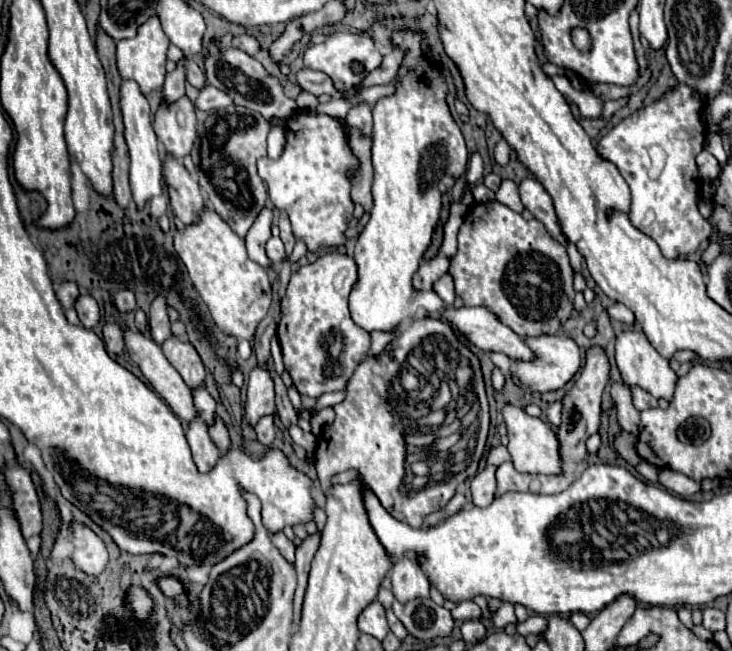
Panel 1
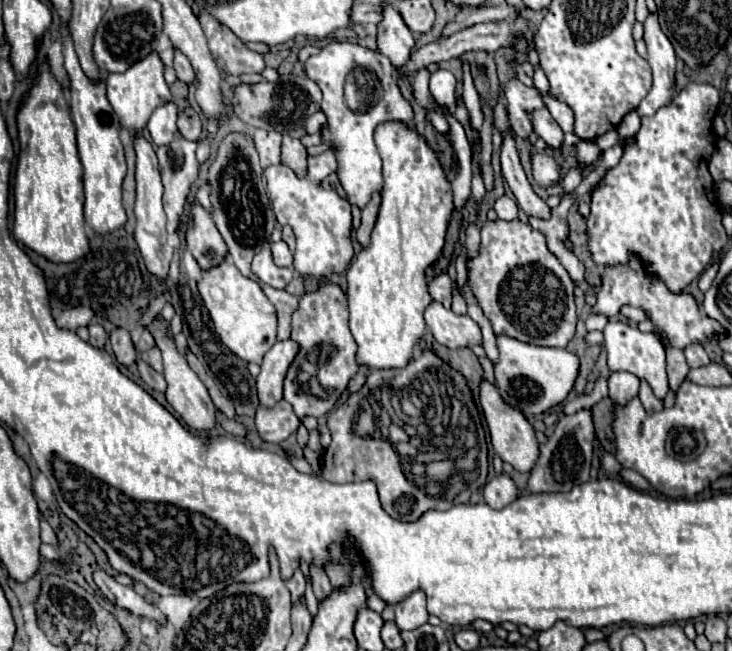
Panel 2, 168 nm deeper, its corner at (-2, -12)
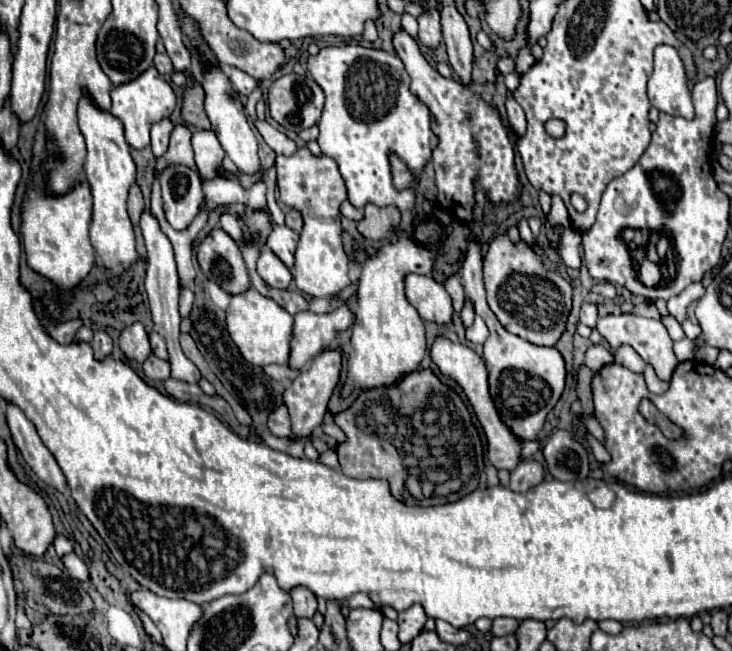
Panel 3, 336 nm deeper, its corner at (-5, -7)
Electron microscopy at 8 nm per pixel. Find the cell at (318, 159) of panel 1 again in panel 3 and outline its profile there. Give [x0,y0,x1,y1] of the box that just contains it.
[277,147,349,297]

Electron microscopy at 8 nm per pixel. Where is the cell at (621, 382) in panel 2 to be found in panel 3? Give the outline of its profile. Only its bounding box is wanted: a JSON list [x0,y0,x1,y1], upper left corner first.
[613,345,645,373]

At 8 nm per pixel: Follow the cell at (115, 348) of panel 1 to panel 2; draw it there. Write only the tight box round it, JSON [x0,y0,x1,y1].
[110,328,136,366]

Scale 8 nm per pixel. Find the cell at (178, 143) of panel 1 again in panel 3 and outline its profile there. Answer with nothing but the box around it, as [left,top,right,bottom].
[161,165,203,231]

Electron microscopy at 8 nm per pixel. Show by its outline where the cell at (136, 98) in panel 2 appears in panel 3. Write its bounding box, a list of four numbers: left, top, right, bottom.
[111,67,175,149]

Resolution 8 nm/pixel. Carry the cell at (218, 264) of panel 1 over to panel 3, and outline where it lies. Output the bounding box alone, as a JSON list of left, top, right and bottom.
[227,289,293,367]

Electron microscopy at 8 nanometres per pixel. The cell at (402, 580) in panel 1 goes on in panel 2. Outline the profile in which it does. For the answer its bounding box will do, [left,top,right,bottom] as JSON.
[394,592,428,630]

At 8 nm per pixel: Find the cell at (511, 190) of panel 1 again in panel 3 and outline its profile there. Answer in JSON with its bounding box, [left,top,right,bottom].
[549,195,571,229]

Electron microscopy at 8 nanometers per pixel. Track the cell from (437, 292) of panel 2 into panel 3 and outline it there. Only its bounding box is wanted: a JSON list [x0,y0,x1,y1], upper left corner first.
[445,275,465,313]

